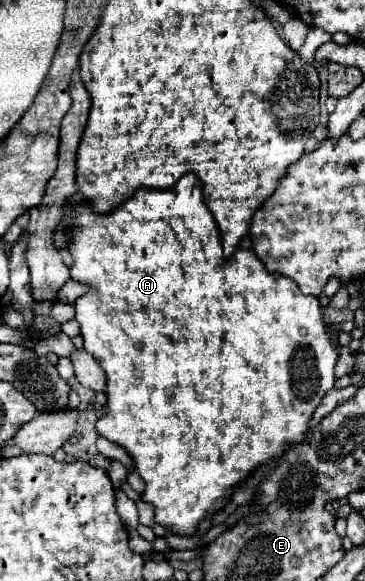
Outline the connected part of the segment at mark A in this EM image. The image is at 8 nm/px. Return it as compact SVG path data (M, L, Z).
M185 173L171 189L137 189L123 207L117 207L105 215L95 213L91 201L87 199L69 201L65 205L63 219L67 221L69 253L73 257L71 277L73 281L89 287L89 291L73 303L75 321L81 327L85 351L91 353L107 373L107 415L97 421L97 431L105 439L125 445L125 449L133 453L133 461L137 461L137 473L147 483L141 499L153 503L157 523L173 529L179 535L193 535L199 527L199 521L207 513L219 511L231 497L233 487L241 483L257 465L283 455L285 445L303 441L315 407L333 387L337 349L325 331L319 301L313 295L303 295L301 289L297 289L297 283L293 283L289 277L267 271L265 263L251 249L237 249L229 259L223 257L219 227L203 201L203 185L195 173Z

